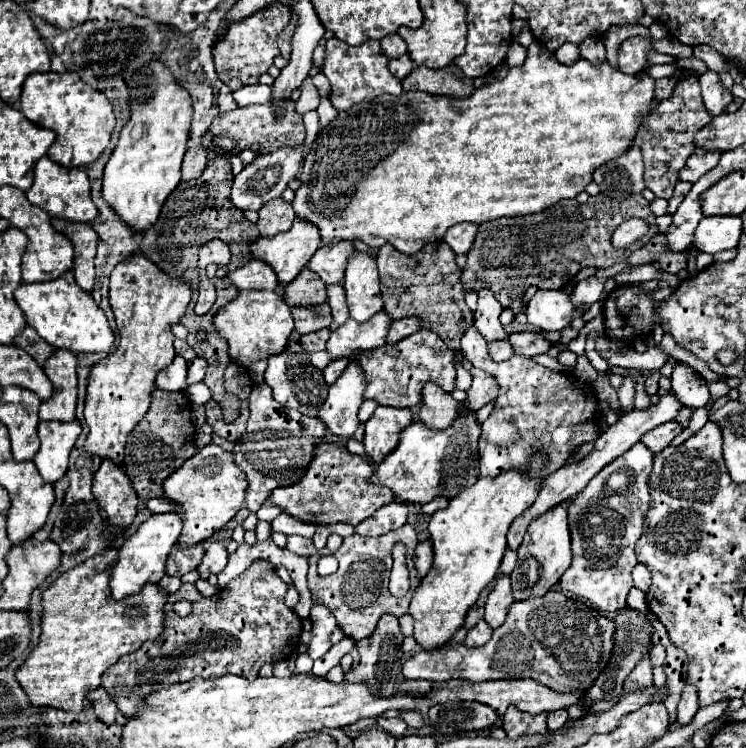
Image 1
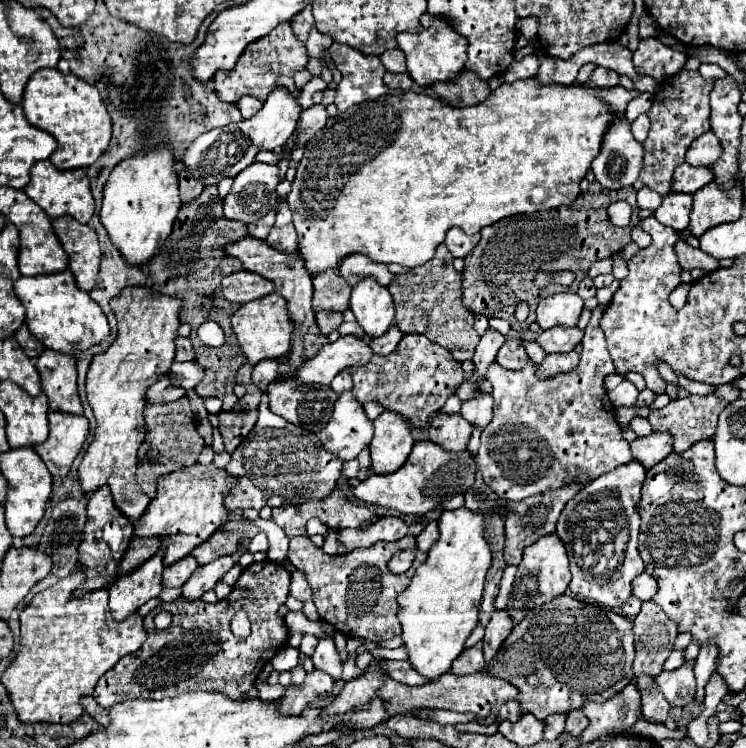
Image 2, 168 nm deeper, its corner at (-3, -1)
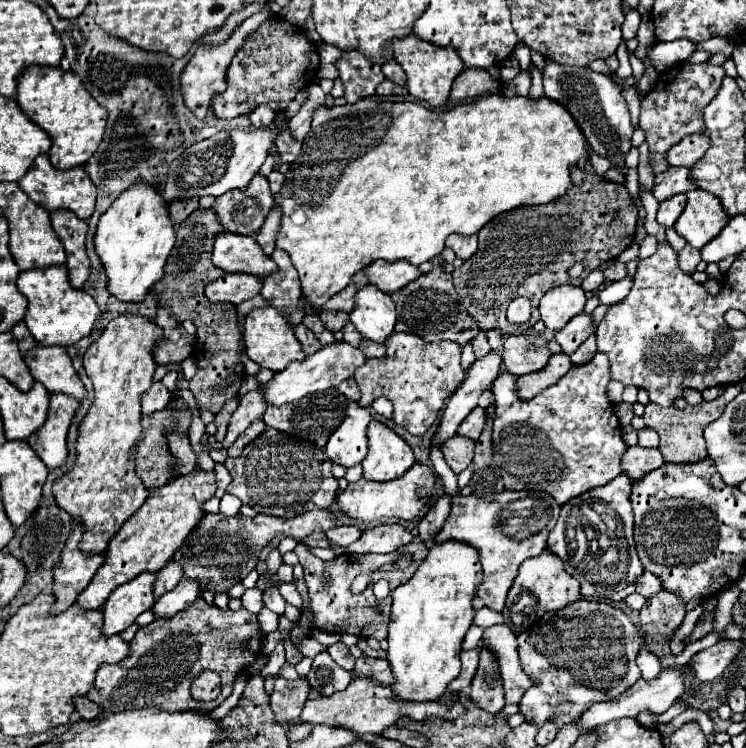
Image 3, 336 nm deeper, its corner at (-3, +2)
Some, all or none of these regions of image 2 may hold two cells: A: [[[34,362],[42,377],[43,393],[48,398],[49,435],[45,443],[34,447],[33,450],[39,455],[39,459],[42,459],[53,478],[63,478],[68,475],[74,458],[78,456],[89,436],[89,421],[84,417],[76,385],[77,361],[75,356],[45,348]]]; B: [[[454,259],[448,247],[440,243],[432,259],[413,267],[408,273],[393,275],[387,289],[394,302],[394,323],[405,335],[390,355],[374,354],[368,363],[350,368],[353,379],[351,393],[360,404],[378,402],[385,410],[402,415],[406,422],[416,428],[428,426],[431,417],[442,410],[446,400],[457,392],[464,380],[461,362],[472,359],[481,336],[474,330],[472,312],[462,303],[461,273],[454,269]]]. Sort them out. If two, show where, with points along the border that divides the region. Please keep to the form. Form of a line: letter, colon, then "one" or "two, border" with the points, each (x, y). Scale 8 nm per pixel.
A: two, border (49, 410), (61, 410), (69, 414), (83, 414)
B: two, border (405, 334), (423, 334), (443, 346), (460, 362)

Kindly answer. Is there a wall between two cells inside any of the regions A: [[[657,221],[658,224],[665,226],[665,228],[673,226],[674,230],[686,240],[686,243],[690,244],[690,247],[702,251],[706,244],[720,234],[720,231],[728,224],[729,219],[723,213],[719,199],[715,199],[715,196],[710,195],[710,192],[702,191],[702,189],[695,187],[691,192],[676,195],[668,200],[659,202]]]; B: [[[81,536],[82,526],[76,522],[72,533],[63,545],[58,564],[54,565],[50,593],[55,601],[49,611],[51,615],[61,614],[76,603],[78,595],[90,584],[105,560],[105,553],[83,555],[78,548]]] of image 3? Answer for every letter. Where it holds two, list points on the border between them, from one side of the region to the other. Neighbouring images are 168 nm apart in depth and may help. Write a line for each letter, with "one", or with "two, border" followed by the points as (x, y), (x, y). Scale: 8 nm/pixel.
A: two, border (687, 193), (686, 203), (673, 226)
B: one

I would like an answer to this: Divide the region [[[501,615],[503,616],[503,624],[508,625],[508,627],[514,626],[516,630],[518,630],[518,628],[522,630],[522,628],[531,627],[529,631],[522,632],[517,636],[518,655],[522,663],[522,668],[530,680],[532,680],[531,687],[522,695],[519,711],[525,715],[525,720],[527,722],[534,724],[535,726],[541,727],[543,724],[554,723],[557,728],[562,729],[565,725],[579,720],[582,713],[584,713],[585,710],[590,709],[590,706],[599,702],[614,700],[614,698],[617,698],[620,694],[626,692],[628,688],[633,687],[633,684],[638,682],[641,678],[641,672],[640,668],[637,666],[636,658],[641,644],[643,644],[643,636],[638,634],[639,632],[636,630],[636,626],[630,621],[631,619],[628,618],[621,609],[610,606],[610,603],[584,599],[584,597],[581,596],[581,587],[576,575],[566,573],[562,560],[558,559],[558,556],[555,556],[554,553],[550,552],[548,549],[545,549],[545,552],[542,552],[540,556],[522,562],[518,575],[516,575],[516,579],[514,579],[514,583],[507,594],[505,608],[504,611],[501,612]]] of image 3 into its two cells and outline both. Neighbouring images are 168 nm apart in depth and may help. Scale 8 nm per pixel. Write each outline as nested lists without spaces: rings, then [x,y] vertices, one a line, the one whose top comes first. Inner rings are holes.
[[[545,549],[540,556],[524,560],[507,594],[503,616],[503,624],[520,628],[533,627],[542,619],[542,615],[558,612],[581,600],[581,587],[576,575],[570,575],[564,570],[562,560],[554,553]]]
[[[583,597],[561,611],[545,613],[529,631],[520,633],[517,636],[518,655],[524,672],[532,680],[531,687],[522,695],[519,705],[519,711],[525,715],[525,720],[538,727],[554,723],[562,729],[579,720],[590,706],[614,700],[633,687],[641,678],[636,658],[643,644],[643,636],[638,634],[636,626],[630,620],[621,609],[610,606],[610,603],[589,601]]]

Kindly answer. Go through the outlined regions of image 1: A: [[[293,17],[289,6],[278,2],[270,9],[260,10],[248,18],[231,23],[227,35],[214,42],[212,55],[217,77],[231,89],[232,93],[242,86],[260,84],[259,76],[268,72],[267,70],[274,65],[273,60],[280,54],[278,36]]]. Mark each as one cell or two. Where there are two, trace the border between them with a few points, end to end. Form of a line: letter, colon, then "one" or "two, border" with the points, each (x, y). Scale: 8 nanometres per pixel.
A: one

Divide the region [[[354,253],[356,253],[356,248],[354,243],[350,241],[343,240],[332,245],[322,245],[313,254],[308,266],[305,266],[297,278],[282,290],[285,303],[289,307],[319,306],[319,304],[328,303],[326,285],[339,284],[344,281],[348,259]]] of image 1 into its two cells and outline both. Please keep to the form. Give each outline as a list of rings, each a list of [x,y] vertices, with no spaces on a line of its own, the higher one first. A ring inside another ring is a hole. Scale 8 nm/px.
[[[343,240],[332,245],[322,245],[308,263],[308,268],[315,271],[326,285],[344,281],[348,259],[356,253],[353,242]]]
[[[305,266],[282,292],[289,307],[319,306],[328,303],[325,282],[308,266]]]

